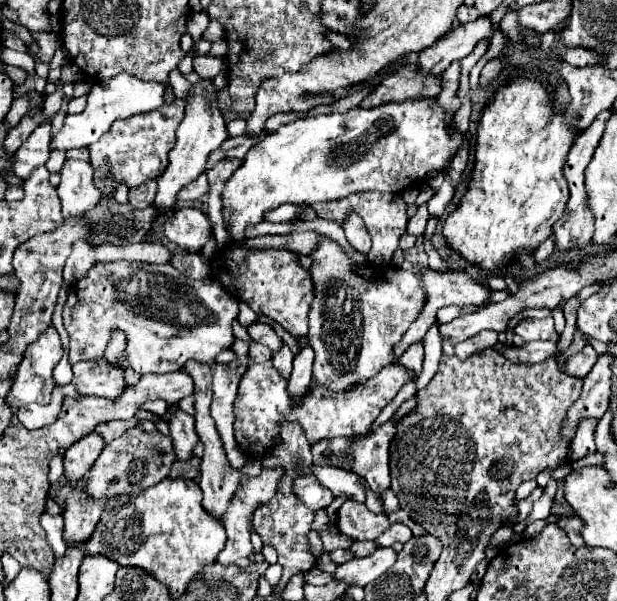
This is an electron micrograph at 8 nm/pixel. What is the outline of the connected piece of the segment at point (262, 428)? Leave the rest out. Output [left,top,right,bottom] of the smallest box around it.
[235,361,411,461]

